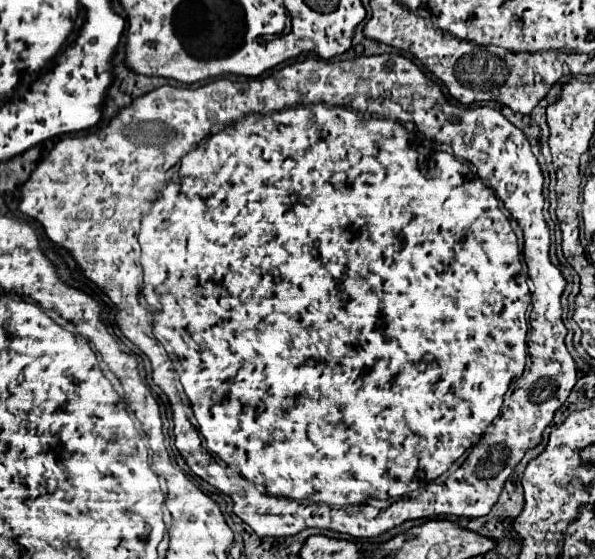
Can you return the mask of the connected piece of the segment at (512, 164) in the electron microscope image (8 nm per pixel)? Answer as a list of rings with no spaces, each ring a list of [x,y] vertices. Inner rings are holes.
[[[391,53],[391,55],[373,55],[373,57],[359,57],[359,59],[351,59],[351,61],[335,61],[335,62],[331,62],[331,61],[321,61],[321,59],[305,59],[305,61],[297,61],[297,63],[293,63],[293,65],[287,65],[287,66],[285,66],[285,67],[283,67],[283,69],[277,69],[277,71],[273,71],[273,73],[271,73],[271,75],[269,75],[269,77],[261,77],[261,79],[247,79],[247,81],[231,81],[231,79],[215,79],[215,81],[209,81],[209,83],[205,83],[205,85],[201,85],[201,87],[197,87],[197,89],[179,89],[179,87],[169,87],[169,85],[165,85],[165,87],[159,87],[159,89],[155,89],[155,91],[151,91],[151,93],[147,93],[147,95],[143,95],[143,97],[139,97],[139,99],[137,99],[137,101],[135,101],[135,103],[131,103],[131,107],[127,107],[127,109],[125,109],[125,111],[123,111],[123,113],[119,113],[119,117],[115,117],[115,119],[111,119],[111,123],[109,123],[109,125],[107,125],[107,127],[101,127],[101,129],[99,129],[99,131],[95,131],[95,133],[91,133],[91,135],[85,135],[85,137],[69,137],[69,139],[63,139],[63,141],[59,141],[59,143],[57,143],[57,145],[55,145],[55,147],[53,147],[53,149],[51,149],[51,153],[49,153],[49,155],[47,155],[47,157],[45,157],[45,159],[43,159],[43,161],[41,161],[41,163],[39,163],[39,165],[37,165],[37,169],[35,169],[35,171],[33,171],[33,173],[31,173],[31,177],[29,177],[29,181],[27,181],[27,183],[25,183],[25,185],[23,185],[23,189],[21,189],[21,203],[19,203],[19,209],[21,209],[21,211],[23,211],[23,213],[25,213],[25,215],[29,215],[29,217],[33,217],[33,219],[37,219],[37,221],[39,221],[39,223],[41,223],[41,225],[43,225],[43,227],[45,227],[45,231],[47,231],[47,237],[49,237],[49,239],[51,239],[51,241],[53,241],[53,243],[55,243],[55,245],[59,245],[59,247],[65,247],[65,249],[67,249],[67,251],[71,251],[71,253],[73,253],[73,257],[75,257],[75,261],[77,261],[77,263],[79,263],[79,267],[81,267],[81,269],[83,269],[83,273],[85,273],[85,277],[87,277],[87,279],[91,279],[91,281],[93,281],[93,283],[95,283],[95,285],[97,285],[97,287],[99,287],[99,289],[101,289],[101,291],[103,291],[103,293],[105,293],[105,295],[107,295],[107,297],[109,297],[109,299],[111,299],[111,301],[113,301],[113,303],[115,303],[115,305],[117,305],[117,309],[119,309],[119,313],[117,313],[117,325],[119,325],[119,329],[121,329],[121,333],[123,333],[123,335],[125,335],[125,337],[127,337],[127,339],[129,339],[129,341],[133,341],[133,343],[135,343],[135,345],[137,345],[137,347],[139,347],[139,349],[141,349],[141,351],[143,351],[143,353],[145,353],[145,355],[147,355],[147,357],[149,357],[149,361],[151,361],[151,369],[153,369],[153,381],[155,381],[155,383],[157,383],[157,385],[159,385],[159,387],[161,387],[161,389],[163,389],[163,393],[165,393],[165,395],[167,395],[167,397],[169,397],[169,401],[171,401],[171,407],[173,407],[173,423],[175,423],[175,429],[173,429],[173,433],[175,433],[175,445],[177,445],[177,449],[179,449],[179,453],[181,453],[181,455],[183,455],[183,457],[185,457],[185,461],[187,461],[187,465],[189,465],[189,467],[191,467],[191,471],[193,471],[193,473],[195,473],[195,475],[199,475],[199,477],[203,477],[203,479],[205,479],[205,481],[207,481],[207,483],[211,483],[211,485],[213,485],[213,487],[217,487],[217,489],[219,489],[219,491],[223,491],[223,493],[227,493],[227,495],[229,495],[229,497],[231,497],[231,499],[233,499],[233,513],[235,513],[235,515],[237,515],[237,517],[239,517],[239,519],[241,519],[241,521],[243,521],[243,523],[247,523],[247,525],[249,525],[249,527],[251,527],[251,529],[253,529],[253,531],[255,531],[255,533],[257,533],[257,535],[259,535],[259,537],[289,537],[289,535],[297,535],[297,533],[299,533],[299,531],[303,531],[303,529],[305,529],[305,527],[319,527],[319,529],[333,529],[333,531],[339,531],[339,533],[349,533],[349,535],[353,535],[353,537],[379,537],[379,535],[381,535],[381,533],[385,533],[385,531],[387,531],[387,529],[393,529],[393,527],[397,527],[397,525],[401,525],[401,523],[403,523],[403,521],[409,521],[409,519],[431,519],[431,517],[435,517],[435,515],[457,515],[457,517],[483,517],[483,515],[487,515],[487,513],[489,513],[489,511],[491,511],[491,507],[493,507],[493,505],[495,505],[495,501],[497,501],[497,497],[499,497],[499,493],[501,493],[501,489],[503,489],[503,483],[505,483],[505,481],[507,481],[507,477],[509,477],[509,475],[511,475],[511,473],[513,473],[513,469],[515,469],[515,467],[517,467],[517,465],[519,465],[519,461],[521,461],[521,459],[523,459],[523,455],[525,455],[525,451],[527,451],[527,449],[531,449],[531,447],[535,447],[535,445],[539,445],[539,443],[541,443],[541,435],[543,435],[543,429],[545,429],[545,427],[547,427],[547,425],[549,425],[549,423],[551,423],[551,419],[553,419],[553,415],[555,415],[555,411],[557,411],[557,409],[559,409],[559,407],[561,407],[561,405],[563,405],[563,403],[565,403],[565,399],[567,399],[567,397],[569,397],[569,393],[571,393],[571,389],[573,389],[573,385],[575,385],[575,381],[577,381],[577,365],[575,365],[575,361],[573,361],[573,357],[571,357],[571,355],[569,355],[569,351],[567,351],[567,347],[565,347],[565,335],[567,335],[567,329],[565,329],[565,325],[563,325],[563,321],[561,321],[561,293],[563,293],[563,289],[565,289],[565,287],[567,287],[567,281],[565,281],[565,277],[563,277],[563,275],[561,275],[561,271],[559,271],[559,269],[557,269],[557,267],[555,267],[555,265],[553,265],[553,263],[551,263],[551,261],[549,261],[549,227],[547,227],[547,223],[545,223],[545,219],[543,219],[543,213],[541,213],[541,209],[543,209],[543,183],[541,183],[541,181],[539,181],[539,183],[521,183],[521,181],[519,181],[519,179],[523,179],[523,171],[531,171],[531,175],[533,175],[533,171],[535,171],[535,173],[537,173],[537,171],[539,171],[539,169],[535,169],[535,167],[539,167],[539,163],[537,163],[537,157],[535,157],[535,155],[533,155],[533,153],[531,153],[531,147],[529,147],[529,141],[527,141],[527,137],[525,137],[525,135],[523,135],[523,131],[519,131],[519,129],[517,129],[517,127],[515,127],[515,125],[513,125],[513,123],[509,123],[509,121],[507,121],[507,119],[505,119],[505,117],[503,117],[503,115],[501,115],[501,113],[499,113],[499,111],[497,111],[497,109],[489,109],[489,107],[459,107],[459,105],[457,105],[457,107],[455,107],[455,105],[451,105],[451,103],[449,103],[449,101],[447,101],[447,99],[445,99],[445,97],[443,97],[443,93],[441,93],[441,87],[439,87],[439,85],[437,85],[437,83],[435,83],[435,81],[431,81],[431,79],[429,79],[429,77],[427,77],[427,75],[423,75],[423,73],[421,73],[421,69],[419,69],[419,67],[417,67],[417,65],[415,65],[415,63],[413,63],[413,61],[411,61],[411,59],[407,59],[407,57],[403,57],[403,55],[395,55],[395,53]],[[217,123],[223,123],[223,125],[227,125],[227,127],[225,127],[225,129],[221,129],[221,131],[219,131],[219,133],[213,133],[213,135],[211,135],[211,127],[213,127],[213,125],[217,125]],[[435,143],[443,143],[443,145],[449,145],[449,147],[451,147],[451,149],[453,149],[453,155],[451,155],[451,153],[447,153],[447,151],[445,151],[445,147],[443,147],[443,145],[435,145]],[[179,159],[183,159],[183,161],[181,161],[181,169],[179,169],[179,177],[177,177],[177,179],[175,179],[175,181],[171,181],[171,183],[169,183],[169,185],[167,185],[167,177],[169,177],[169,171],[171,171],[171,169],[175,169],[175,167],[177,167],[177,165],[179,165]],[[459,161],[467,161],[467,163],[471,163],[471,165],[473,165],[473,167],[475,167],[475,169],[477,169],[477,175],[475,175],[475,169],[471,169],[471,167],[467,167],[467,165],[463,165],[463,163],[459,163]],[[495,195],[497,195],[497,197],[499,197],[499,199],[501,199],[501,201],[503,201],[503,203],[505,203],[505,207],[507,207],[507,209],[509,209],[509,211],[511,211],[511,219],[515,219],[515,221],[517,221],[517,225],[519,225],[519,227],[521,227],[521,229],[523,229],[523,237],[525,237],[525,243],[523,243],[523,255],[525,255],[525,263],[527,263],[527,267],[529,267],[529,275],[531,275],[531,279],[533,279],[533,283],[535,283],[535,291],[533,291],[533,295],[531,295],[531,293],[529,293],[529,287],[527,287],[527,277],[525,277],[525,273],[523,273],[523,267],[521,267],[521,261],[519,261],[519,243],[517,243],[517,237],[515,237],[515,233],[513,233],[513,229],[511,229],[511,223],[509,223],[509,217],[507,217],[507,213],[503,213],[503,211],[501,211],[501,209],[499,209],[499,199],[495,199]],[[149,207],[151,207],[151,213],[149,213],[149,215],[145,215],[145,217],[143,217],[143,216],[144,216],[144,214],[145,214],[145,211],[147,211],[147,210],[148,210],[148,209],[149,209]],[[107,209],[111,209],[111,211],[113,211],[113,215],[111,215],[111,217],[107,217],[107,215],[105,215],[105,211],[107,211]],[[138,232],[139,232],[139,243],[141,243],[141,251],[143,251],[143,255],[141,255],[141,265],[143,265],[143,271],[141,271],[141,267],[137,267],[137,263],[135,263],[135,261],[137,261],[137,243],[135,243],[135,237],[137,237],[137,234],[138,234]],[[529,303],[533,303],[533,311],[531,311],[531,319],[529,319],[529,325],[531,325],[531,333],[529,333],[529,347],[527,347],[527,345],[525,345],[525,335],[527,335],[527,319],[525,319],[525,311],[527,311],[527,307],[529,307]],[[521,373],[523,373],[523,379],[521,379],[521,387],[517,387],[517,389],[515,389],[515,391],[513,391],[513,395],[511,395],[511,403],[509,403],[509,405],[507,405],[507,407],[505,407],[505,409],[503,409],[503,411],[501,411],[501,413],[499,413],[499,409],[501,409],[501,403],[503,403],[503,395],[505,395],[505,391],[507,391],[507,389],[509,389],[509,385],[511,385],[511,381],[515,381],[515,379],[519,379],[519,377],[521,377]],[[187,397],[189,397],[189,401],[191,401],[191,407],[193,407],[193,413],[195,413],[195,419],[197,419],[197,423],[199,423],[199,431],[201,431],[201,435],[203,435],[203,437],[205,437],[205,441],[207,441],[207,443],[205,443],[205,445],[207,445],[207,449],[209,449],[209,451],[211,451],[211,453],[213,453],[213,455],[217,455],[217,457],[221,457],[221,459],[223,459],[223,461],[225,461],[225,463],[227,463],[227,465],[229,465],[229,467],[233,467],[233,469],[235,469],[235,471],[239,471],[239,473],[241,473],[241,475],[227,475],[227,469],[225,469],[225,467],[219,467],[219,463],[215,463],[215,457],[213,457],[213,455],[211,455],[211,453],[209,453],[209,451],[207,451],[207,449],[205,449],[205,447],[203,447],[203,440],[202,440],[202,437],[201,437],[201,436],[200,436],[200,435],[199,435],[199,434],[200,434],[200,433],[199,433],[199,432],[198,432],[198,430],[197,430],[197,429],[195,429],[195,427],[193,427],[193,425],[191,425],[191,423],[189,423],[189,409],[191,409],[191,407],[189,407],[189,403],[187,403]],[[471,445],[475,445],[475,447],[473,447],[473,455],[471,455],[471,457],[467,457],[467,459],[465,459],[465,461],[463,461],[463,465],[461,465],[461,467],[459,467],[459,469],[457,469],[457,471],[453,471],[453,473],[451,473],[451,475],[449,475],[449,477],[447,477],[447,479],[445,479],[445,483],[443,483],[443,485],[437,485],[437,483],[429,483],[429,481],[433,481],[433,479],[437,479],[437,477],[441,477],[441,475],[443,475],[443,473],[445,473],[445,471],[447,471],[447,469],[449,469],[449,467],[451,467],[451,465],[453,465],[453,461],[455,461],[455,459],[459,459],[459,457],[461,457],[461,455],[463,455],[463,453],[465,453],[465,451],[467,451],[467,449],[469,449],[469,447],[471,447]],[[425,483],[429,483],[429,485],[427,485],[427,489],[425,489],[425,491],[423,491],[423,493],[421,493],[421,495],[419,495],[419,497],[415,497],[415,499],[407,499],[407,501],[405,501],[405,499],[399,499],[399,501],[395,501],[395,503],[391,503],[391,505],[389,505],[389,507],[385,507],[385,509],[379,509],[379,507],[373,507],[373,505],[369,505],[369,503],[365,503],[365,501],[367,501],[367,499],[391,499],[391,497],[393,497],[393,499],[397,499],[397,497],[401,497],[401,495],[403,495],[403,493],[407,493],[407,491],[413,491],[413,489],[417,489],[417,487],[421,487],[421,485],[425,485]],[[255,485],[265,485],[265,487],[267,487],[267,489],[265,489],[265,491],[267,491],[267,493],[271,493],[271,495],[267,495],[267,493],[261,493],[261,491],[259,491],[259,489],[257,489],[257,487],[255,487]]]

